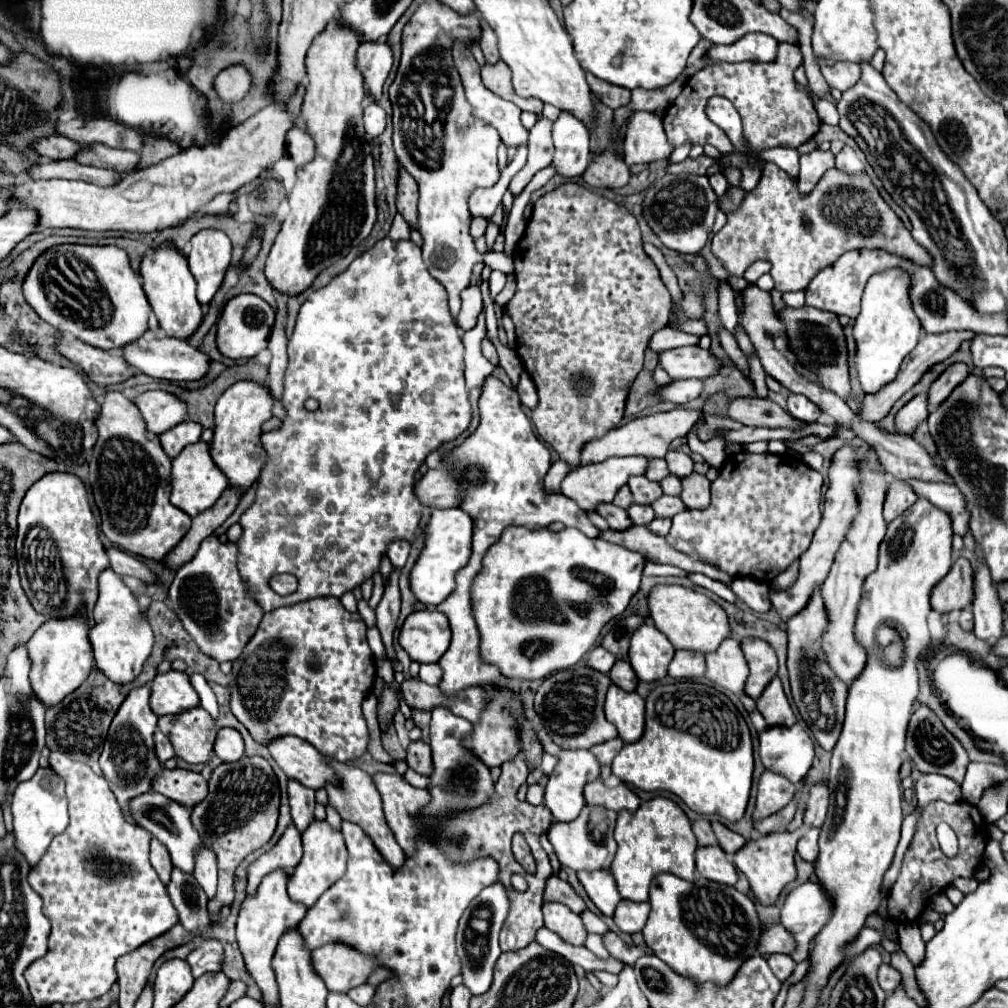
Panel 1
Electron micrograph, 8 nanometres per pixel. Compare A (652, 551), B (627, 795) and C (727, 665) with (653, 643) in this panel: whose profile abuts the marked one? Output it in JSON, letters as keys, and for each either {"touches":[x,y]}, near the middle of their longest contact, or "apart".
{"A":"apart","B":"apart","C":"apart"}

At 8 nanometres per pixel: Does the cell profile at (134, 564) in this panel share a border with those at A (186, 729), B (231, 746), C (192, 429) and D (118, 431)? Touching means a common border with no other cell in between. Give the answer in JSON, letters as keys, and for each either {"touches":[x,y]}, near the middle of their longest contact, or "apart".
{"A":"apart","B":"apart","C":"apart","D":{"touches":[130,553]}}

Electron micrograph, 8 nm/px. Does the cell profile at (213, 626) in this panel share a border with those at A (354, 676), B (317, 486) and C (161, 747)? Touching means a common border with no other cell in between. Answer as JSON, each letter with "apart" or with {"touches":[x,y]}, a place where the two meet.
{"A":{"touches":[250,638]},"B":{"touches":[244,582]},"C":"apart"}

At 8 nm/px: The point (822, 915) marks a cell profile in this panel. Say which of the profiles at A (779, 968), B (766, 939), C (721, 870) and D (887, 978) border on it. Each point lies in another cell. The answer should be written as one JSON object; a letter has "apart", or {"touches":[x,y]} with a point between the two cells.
{"A":{"touches":[792,958]},"B":{"touches":[791,935]},"C":"apart","D":"apart"}

